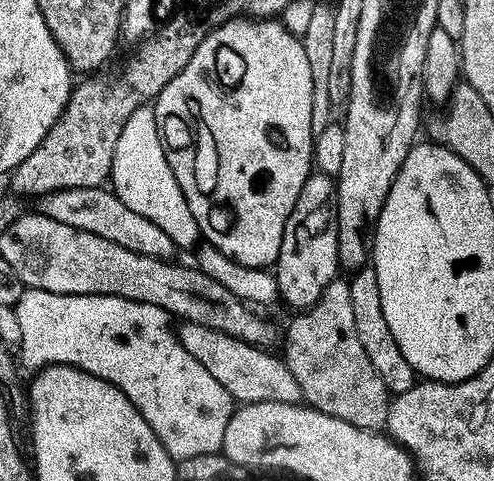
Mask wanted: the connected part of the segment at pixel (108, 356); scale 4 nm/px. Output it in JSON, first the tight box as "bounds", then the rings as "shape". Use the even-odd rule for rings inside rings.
{"bounds":[17,289,235,461],"shape":[[[26,289],[17,301],[19,316],[19,362],[29,372],[42,370],[44,366],[74,366],[91,376],[99,376],[115,388],[119,388],[135,404],[135,408],[147,420],[157,439],[165,446],[174,461],[203,456],[220,451],[227,420],[231,420],[235,409],[233,397],[183,348],[180,337],[169,331],[170,314],[155,304],[127,300],[119,296],[88,294],[56,294],[42,290]]]}

